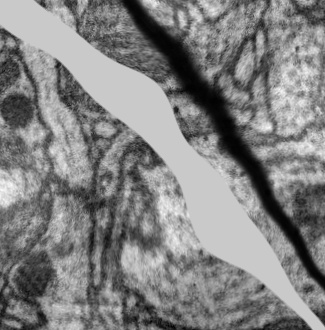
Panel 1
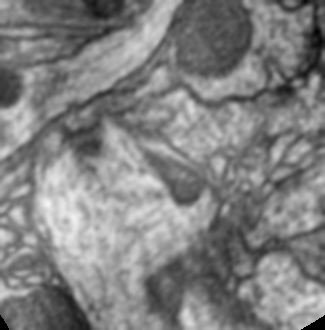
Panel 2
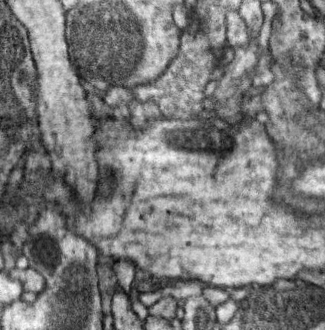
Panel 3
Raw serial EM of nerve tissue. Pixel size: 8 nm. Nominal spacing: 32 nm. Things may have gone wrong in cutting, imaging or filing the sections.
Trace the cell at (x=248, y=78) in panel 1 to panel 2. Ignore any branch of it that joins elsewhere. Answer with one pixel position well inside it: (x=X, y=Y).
(x=301, y=148)

